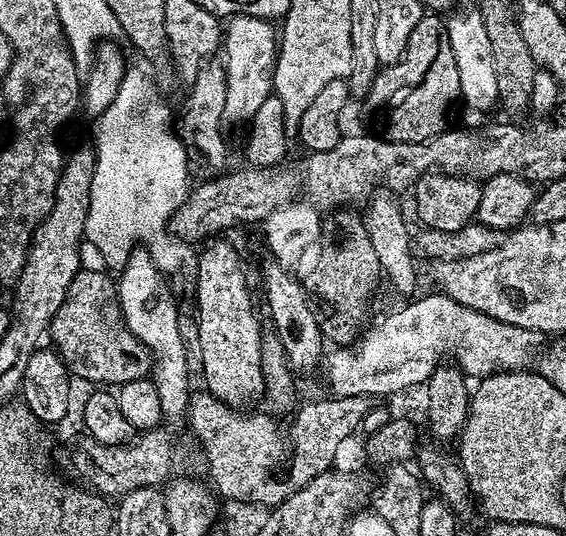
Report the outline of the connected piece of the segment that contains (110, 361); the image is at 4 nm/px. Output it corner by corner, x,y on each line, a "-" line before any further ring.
79,271
71,282
65,301
53,316
53,321
49,323
48,335
51,340
53,336
52,347
61,355
70,373
76,379
78,376
81,380
90,380
93,386
113,386
109,384
120,386
132,380
146,379
147,369
151,364
151,356
145,345
139,342
139,338
125,324
117,299
117,285
114,277
109,277
105,272

